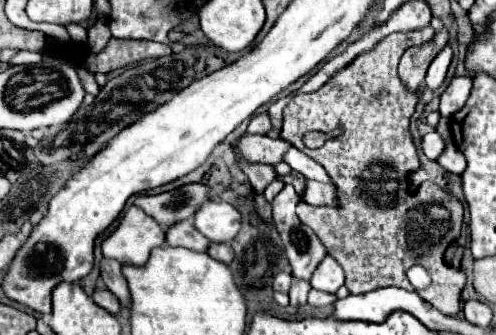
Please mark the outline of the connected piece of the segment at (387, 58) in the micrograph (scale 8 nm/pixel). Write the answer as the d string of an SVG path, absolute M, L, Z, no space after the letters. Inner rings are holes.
M427 26L417 32L403 32L403 34L387 36L385 40L381 40L381 44L377 44L377 48L361 54L347 68L337 72L333 80L323 84L317 92L295 94L283 110L281 138L291 142L295 148L303 150L307 156L317 160L321 166L325 166L327 174L337 186L337 196L339 196L337 208L315 208L315 206L301 202L297 204L297 216L309 228L315 230L319 240L325 244L329 256L341 264L345 272L345 286L353 294L365 294L365 292L371 292L375 288L385 288L385 286L399 286L405 290L415 290L407 278L407 270L413 264L421 264L423 268L427 268L433 282L429 284L429 288L415 290L415 292L419 292L419 296L425 302L429 302L433 308L437 308L441 314L455 316L459 312L459 296L465 286L465 274L445 262L445 252L461 234L463 206L455 196L443 192L433 182L423 182L417 190L409 186L409 176L419 168L417 150L409 134L409 118L415 110L415 104L421 92L409 92L397 76L397 64L403 52L411 46L429 42L433 34L435 34L433 28ZM335 128L339 128L341 134L335 138L329 138L321 148L311 150L303 144L303 136L309 130L335 130Z

